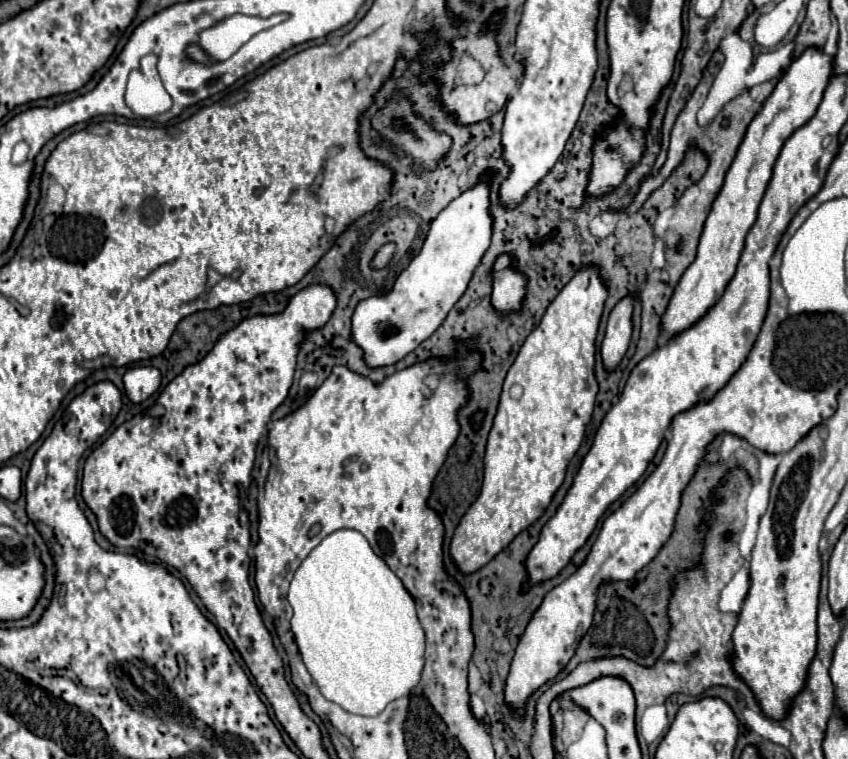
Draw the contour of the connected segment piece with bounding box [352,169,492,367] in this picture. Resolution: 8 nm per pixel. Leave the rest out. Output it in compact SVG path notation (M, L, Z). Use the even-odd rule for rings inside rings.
M488 169L478 185L466 189L432 221L422 251L400 273L394 289L384 297L370 297L358 303L352 317L352 337L364 349L364 359L370 367L404 359L440 327L454 303L464 295L492 239L490 185L492 171ZM380 323L398 323L398 331L396 327L380 331Z

